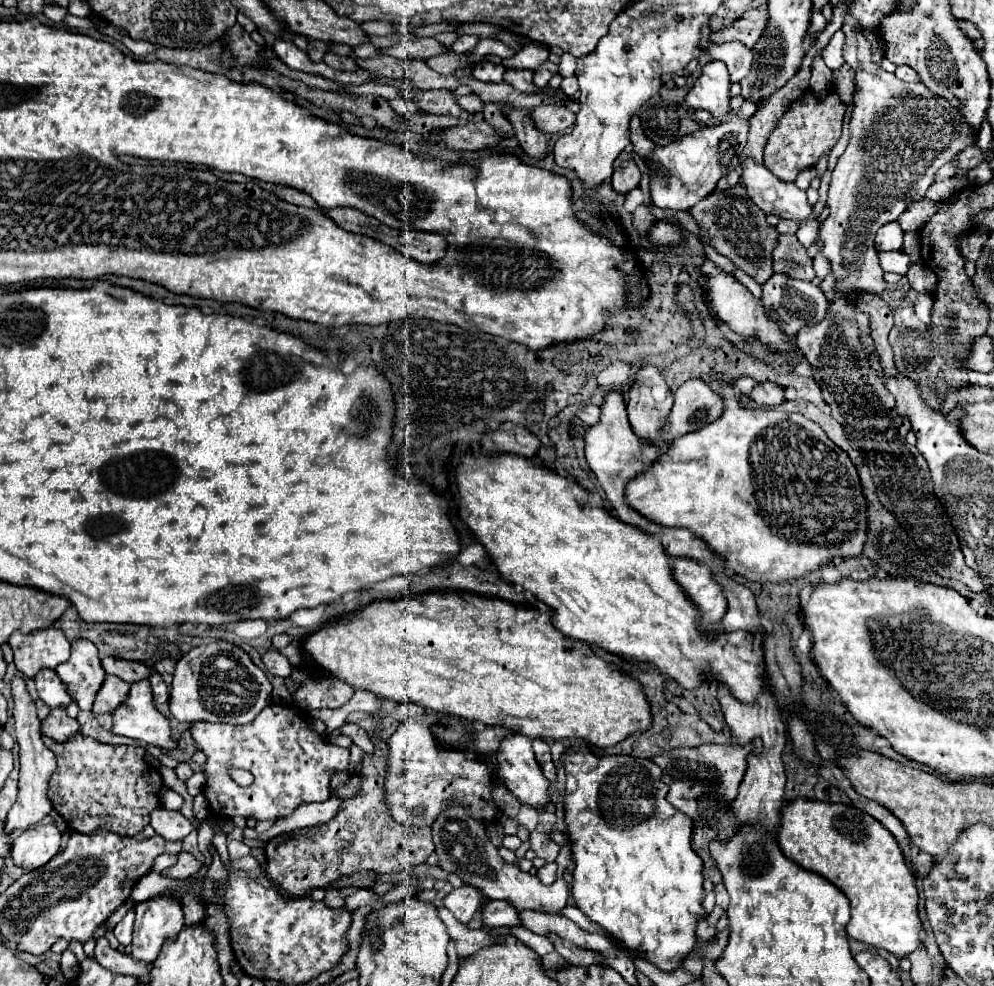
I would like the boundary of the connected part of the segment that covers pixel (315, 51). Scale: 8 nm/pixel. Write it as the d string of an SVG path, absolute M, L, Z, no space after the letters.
M309 42L309 58L313 62L323 62L323 56L327 52L327 44L325 42Z

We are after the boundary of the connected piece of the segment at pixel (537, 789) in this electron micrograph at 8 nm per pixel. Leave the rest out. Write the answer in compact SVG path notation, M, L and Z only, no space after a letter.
M505 736L495 758L499 762L499 778L523 804L531 804L535 808L547 804L549 780L543 776L535 760L529 736Z

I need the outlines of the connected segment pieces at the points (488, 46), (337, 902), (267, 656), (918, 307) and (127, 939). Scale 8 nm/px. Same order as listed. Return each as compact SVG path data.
M485 38L485 40L479 40L479 44L471 50L471 62L477 62L487 54L495 54L499 58L511 58L517 54L517 48L511 48L497 38Z
M329 888L327 890L327 894L325 894L325 906L329 906L329 908L341 908L343 906L343 902L345 902L345 898L337 892L337 890L333 890L333 888Z
M277 650L265 652L263 654L263 664L275 676L283 676L283 678L289 678L291 676L291 664L289 664L289 660L281 652L277 652Z
M917 294L915 298L915 314L929 324L929 314L931 314L931 306L933 306L933 298L929 294Z
M129 910L127 914L125 914L125 918L113 928L113 932L115 932L115 936L117 936L117 940L119 940L119 944L121 946L127 946L127 944L131 944L131 934L133 934L133 918L135 918L135 914L133 914L133 910Z

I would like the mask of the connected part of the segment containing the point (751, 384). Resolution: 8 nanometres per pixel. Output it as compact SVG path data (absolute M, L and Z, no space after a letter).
M741 376L741 378L735 380L735 390L737 390L739 396L749 396L749 392L755 388L755 384L757 384L757 382L755 382L753 378Z

